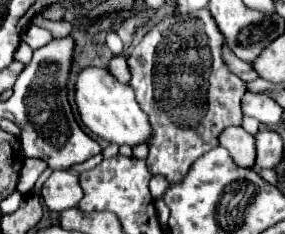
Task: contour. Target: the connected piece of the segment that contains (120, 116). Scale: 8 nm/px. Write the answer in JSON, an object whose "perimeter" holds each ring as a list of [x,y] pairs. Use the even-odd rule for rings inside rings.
{"perimeter":[[[84,68],[78,74],[76,104],[82,122],[106,142],[114,142],[118,146],[128,144],[130,148],[134,148],[138,144],[148,144],[152,138],[148,116],[138,106],[132,86],[118,82],[106,68]]]}

